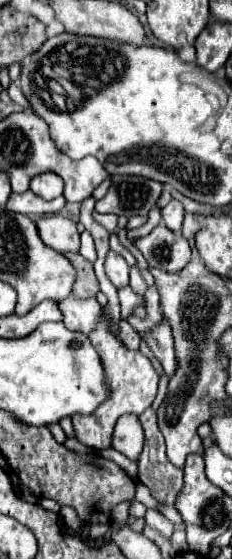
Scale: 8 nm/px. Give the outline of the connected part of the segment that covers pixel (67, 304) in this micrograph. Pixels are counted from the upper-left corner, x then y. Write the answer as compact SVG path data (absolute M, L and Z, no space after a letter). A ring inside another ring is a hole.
M75 295L59 301L59 309L63 313L63 323L67 329L91 333L101 319L101 305L95 299L77 299Z

